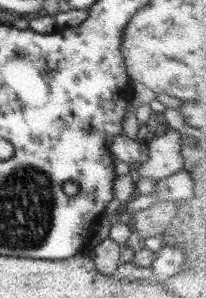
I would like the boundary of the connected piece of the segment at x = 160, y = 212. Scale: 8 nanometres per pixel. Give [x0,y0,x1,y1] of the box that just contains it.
[130,200,175,239]

